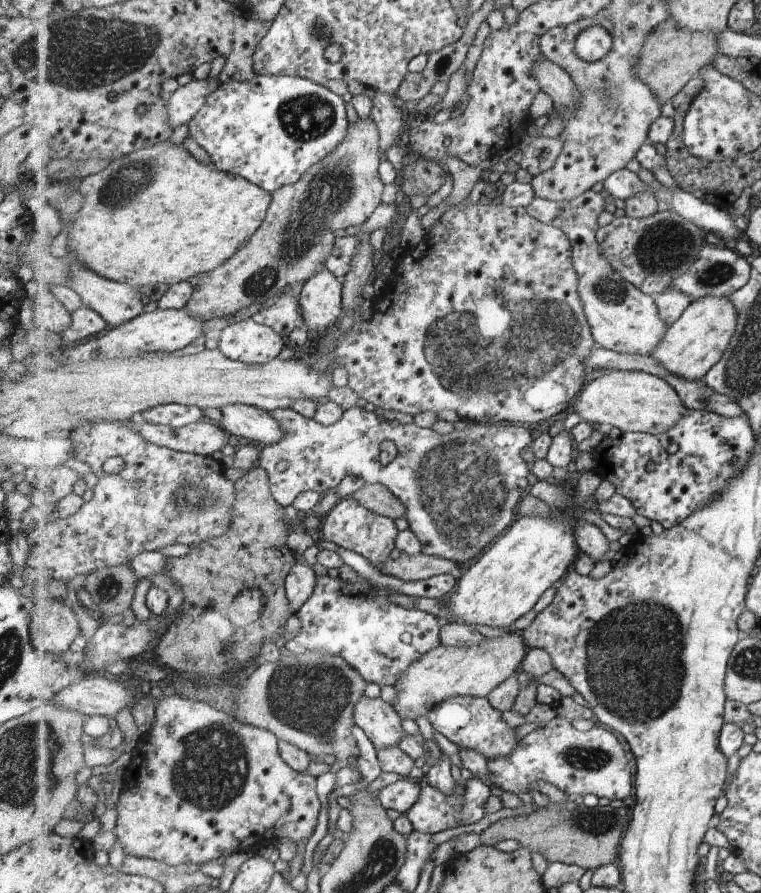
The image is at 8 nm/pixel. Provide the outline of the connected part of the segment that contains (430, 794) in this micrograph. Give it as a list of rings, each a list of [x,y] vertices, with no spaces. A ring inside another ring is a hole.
[[[423,783],[419,801],[406,813],[414,831],[433,835],[463,825],[460,807],[464,804],[467,784],[464,788],[459,783],[457,786],[457,795],[446,796],[436,787]]]

